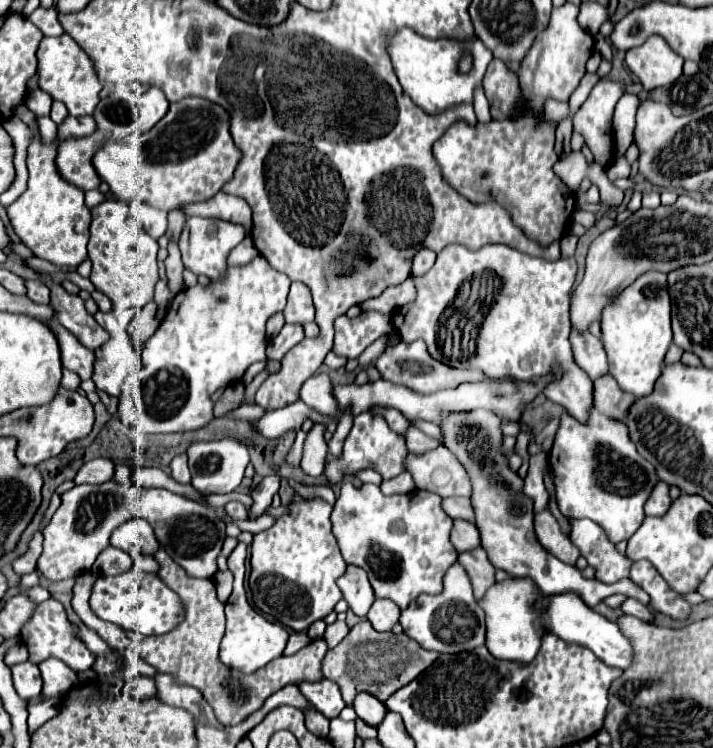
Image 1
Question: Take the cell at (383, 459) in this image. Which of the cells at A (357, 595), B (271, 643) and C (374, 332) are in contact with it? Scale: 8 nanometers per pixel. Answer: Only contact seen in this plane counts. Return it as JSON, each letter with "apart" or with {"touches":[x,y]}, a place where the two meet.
{"A":"apart","B":"apart","C":"apart"}

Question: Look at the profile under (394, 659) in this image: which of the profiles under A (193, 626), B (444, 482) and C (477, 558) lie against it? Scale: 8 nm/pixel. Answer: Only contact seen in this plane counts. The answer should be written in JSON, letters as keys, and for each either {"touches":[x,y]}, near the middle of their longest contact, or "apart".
{"A":{"touches":[320,664]},"B":"apart","C":"apart"}

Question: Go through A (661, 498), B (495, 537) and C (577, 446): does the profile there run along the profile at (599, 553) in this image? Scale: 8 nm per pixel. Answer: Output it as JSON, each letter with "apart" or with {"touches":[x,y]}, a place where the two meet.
{"A":"apart","B":{"touches":[612,583]},"C":{"touches":[595,523]}}

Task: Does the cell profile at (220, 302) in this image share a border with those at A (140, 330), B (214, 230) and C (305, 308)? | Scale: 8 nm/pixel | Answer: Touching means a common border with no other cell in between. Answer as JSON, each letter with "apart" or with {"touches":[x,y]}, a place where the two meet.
{"A":{"touches":[150,335]},"B":{"touches":[222,277]},"C":{"touches":[287,295]}}

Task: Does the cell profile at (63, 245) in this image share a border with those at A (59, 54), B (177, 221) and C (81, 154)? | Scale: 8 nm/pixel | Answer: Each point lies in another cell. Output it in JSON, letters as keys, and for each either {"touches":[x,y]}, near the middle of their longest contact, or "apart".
{"A":{"touches":[80,115]},"B":"apart","C":{"touches":[57,168]}}

